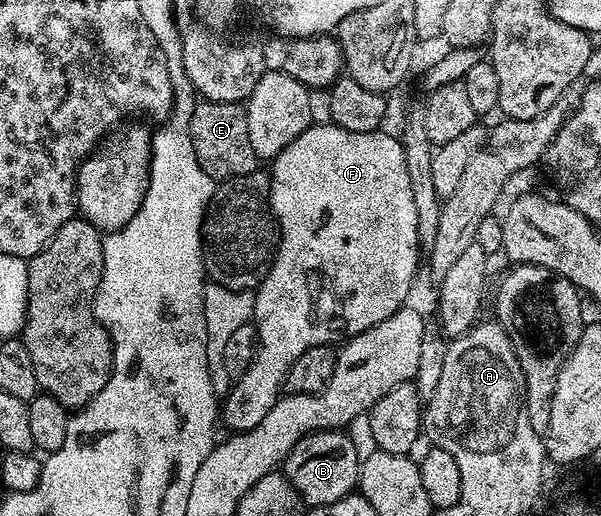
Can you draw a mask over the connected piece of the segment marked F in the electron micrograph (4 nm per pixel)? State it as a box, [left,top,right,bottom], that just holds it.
[220,122,420,433]

